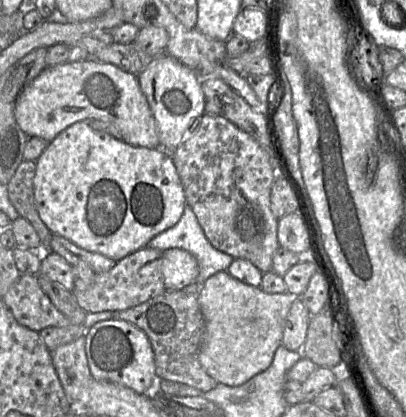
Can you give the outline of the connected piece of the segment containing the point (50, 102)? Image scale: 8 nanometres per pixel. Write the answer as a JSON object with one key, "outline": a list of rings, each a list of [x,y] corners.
{"outline":[[[94,58],[46,67],[20,93],[15,103],[14,116],[18,126],[26,135],[30,138],[39,137],[48,143],[76,122],[97,119],[112,123],[119,130],[121,140],[127,144],[161,148],[157,125],[147,98],[140,89],[138,77],[113,64],[103,63]]]}

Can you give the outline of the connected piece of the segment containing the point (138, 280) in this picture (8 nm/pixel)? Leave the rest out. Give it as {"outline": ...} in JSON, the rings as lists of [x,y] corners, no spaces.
{"outline":[[[144,247],[117,261],[107,272],[95,273],[92,284],[83,291],[73,290],[78,304],[87,313],[122,311],[138,306],[166,291],[161,270],[163,251]]]}

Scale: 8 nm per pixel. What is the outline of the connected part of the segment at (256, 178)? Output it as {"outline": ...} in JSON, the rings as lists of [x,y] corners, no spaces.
{"outline":[[[204,113],[170,154],[184,188],[186,204],[195,213],[211,245],[234,259],[249,260],[262,273],[270,272],[273,256],[280,246],[277,238],[279,219],[270,208],[271,188],[278,174],[269,149],[263,148],[224,116]]]}

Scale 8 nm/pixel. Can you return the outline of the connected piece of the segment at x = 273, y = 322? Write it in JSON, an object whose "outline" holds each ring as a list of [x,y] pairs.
{"outline":[[[227,271],[217,272],[209,277],[198,293],[198,303],[205,321],[199,361],[205,372],[218,383],[237,387],[269,368],[277,348],[282,345],[285,319],[296,297],[300,296],[289,292],[266,293],[260,287],[233,278]]]}

